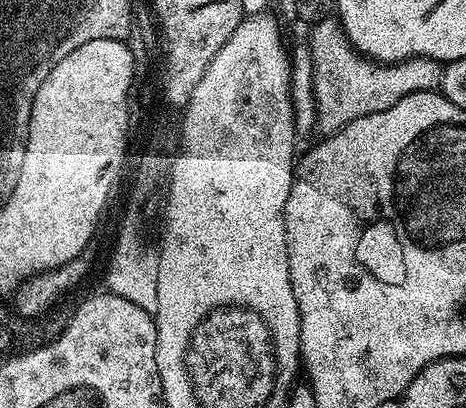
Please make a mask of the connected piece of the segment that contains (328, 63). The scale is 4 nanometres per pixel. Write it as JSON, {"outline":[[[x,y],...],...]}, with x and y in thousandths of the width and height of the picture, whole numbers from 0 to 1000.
{"outline":[[[719,47],[667,61],[670,78],[670,245],[678,252],[678,304],[710,328],[734,319],[760,289],[837,270],[845,250],[863,250],[891,225],[923,225],[944,213],[946,159],[931,147],[895,142],[856,157],[818,157],[775,137],[755,115],[738,71]]]}

